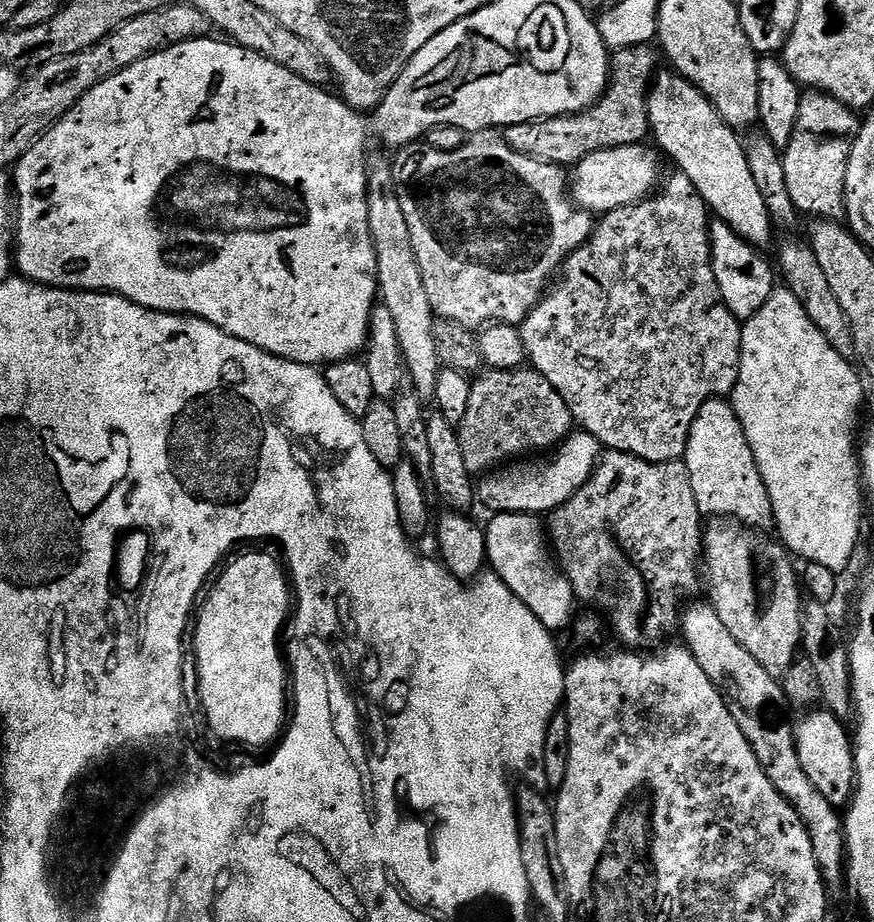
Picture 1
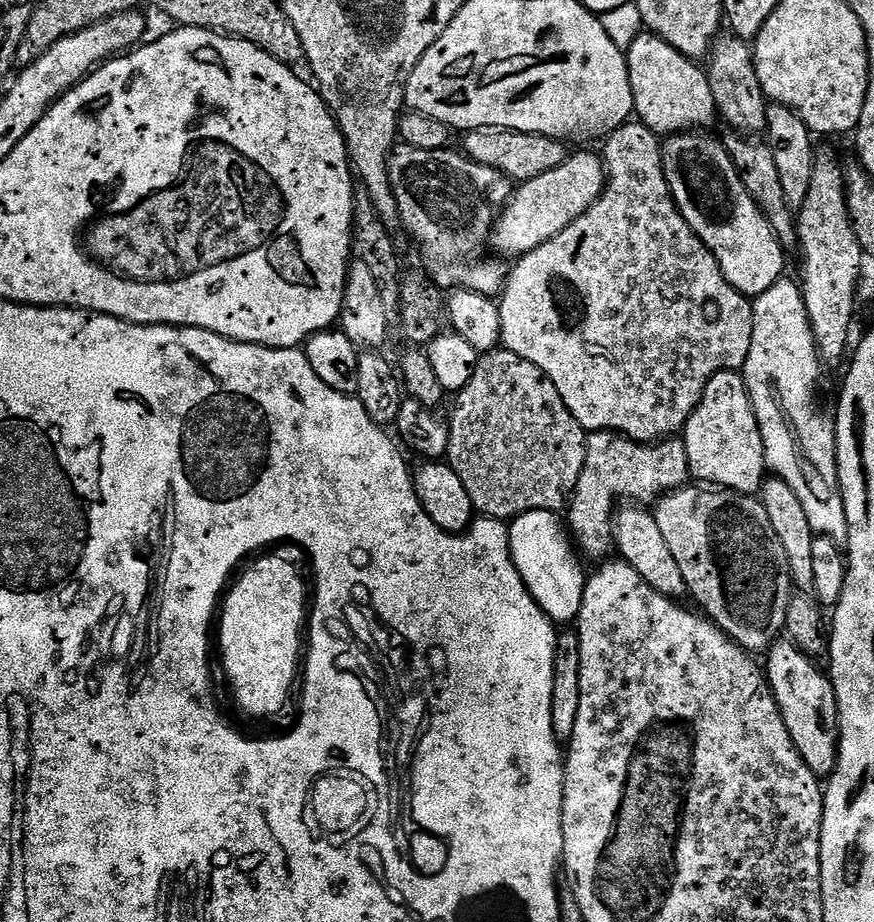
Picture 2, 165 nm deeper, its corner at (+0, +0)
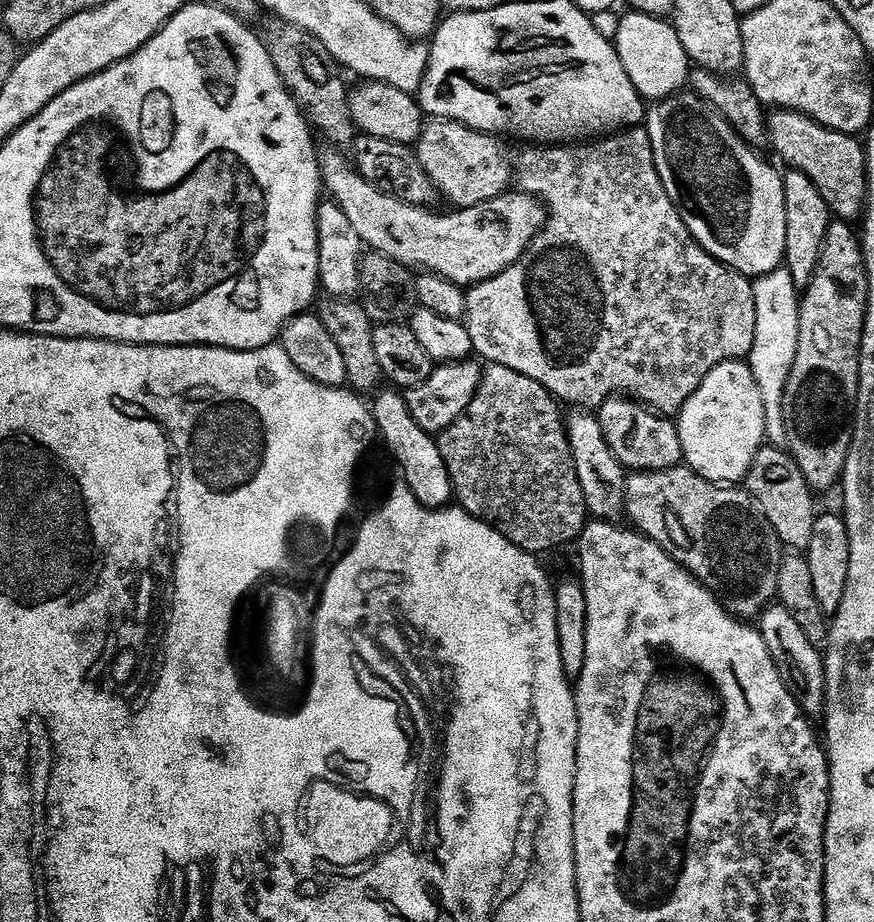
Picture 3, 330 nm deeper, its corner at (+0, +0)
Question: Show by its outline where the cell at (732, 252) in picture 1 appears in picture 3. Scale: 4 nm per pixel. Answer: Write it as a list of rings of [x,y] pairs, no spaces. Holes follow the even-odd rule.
[[[681,90],[667,96],[662,100],[657,100],[647,109],[646,127],[648,137],[654,150],[656,159],[656,169],[658,178],[662,178],[662,186],[666,186],[666,194],[674,202],[676,209],[682,214],[690,234],[696,239],[697,244],[701,244],[715,260],[720,260],[723,264],[734,269],[735,272],[741,272],[749,278],[759,278],[766,273],[772,272],[775,268],[784,264],[784,255],[786,254],[786,194],[784,193],[784,178],[781,169],[771,168],[766,161],[760,157],[761,153],[753,148],[751,144],[746,143],[743,138],[736,133],[734,126],[725,118],[723,114],[714,106],[710,106],[696,92],[691,90]]]

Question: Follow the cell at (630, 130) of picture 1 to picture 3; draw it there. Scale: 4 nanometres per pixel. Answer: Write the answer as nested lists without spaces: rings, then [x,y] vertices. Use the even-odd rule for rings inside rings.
[[[432,118],[425,123],[420,139],[414,145],[414,151],[420,160],[420,165],[424,167],[426,174],[435,184],[437,193],[441,197],[445,196],[452,203],[449,205],[453,209],[459,210],[461,208],[473,208],[490,198],[509,191],[514,180],[514,164],[510,156],[508,160],[503,146],[496,140],[499,139],[495,135],[474,130],[469,124],[463,124],[457,120]]]

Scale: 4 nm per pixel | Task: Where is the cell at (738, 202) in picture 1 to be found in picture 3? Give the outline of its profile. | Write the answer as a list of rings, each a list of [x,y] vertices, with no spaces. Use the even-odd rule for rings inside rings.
[[[628,10],[625,13],[620,16],[614,47],[638,94],[645,101],[655,102],[681,91],[690,80],[690,61],[675,28],[667,19],[646,12]]]

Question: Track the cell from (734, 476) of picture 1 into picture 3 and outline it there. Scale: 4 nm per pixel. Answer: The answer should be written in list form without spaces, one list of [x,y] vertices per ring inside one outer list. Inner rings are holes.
[[[726,360],[718,366],[714,366],[710,370],[710,374],[706,374],[706,378],[702,384],[690,394],[688,401],[678,409],[678,427],[680,430],[682,450],[684,451],[683,463],[687,465],[687,467],[693,468],[702,478],[714,480],[718,484],[739,485],[741,481],[747,477],[750,466],[754,462],[758,450],[765,447],[766,444],[766,406],[762,406],[762,390],[758,390],[758,382],[754,382],[752,367],[744,360]]]

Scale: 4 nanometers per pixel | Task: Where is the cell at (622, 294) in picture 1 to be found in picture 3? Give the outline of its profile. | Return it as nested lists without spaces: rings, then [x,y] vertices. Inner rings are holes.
[[[637,126],[621,130],[591,142],[525,148],[528,149],[520,157],[515,157],[514,180],[519,191],[543,201],[546,205],[546,219],[543,229],[533,238],[532,247],[520,260],[489,280],[483,280],[467,289],[468,301],[464,314],[472,339],[472,350],[477,357],[485,356],[485,361],[510,366],[510,370],[518,370],[534,378],[539,384],[545,384],[557,399],[568,398],[572,401],[570,403],[576,406],[599,406],[617,392],[627,394],[656,410],[678,410],[702,384],[706,374],[710,374],[714,366],[726,360],[744,360],[751,354],[756,329],[753,281],[741,272],[735,272],[722,261],[715,260],[701,244],[696,243],[682,214],[674,206],[670,194],[666,194],[662,178],[658,178],[656,159],[647,127]]]

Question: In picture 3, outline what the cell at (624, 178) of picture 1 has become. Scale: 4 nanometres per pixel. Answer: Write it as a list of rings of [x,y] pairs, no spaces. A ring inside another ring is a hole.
[[[328,151],[332,152],[319,153],[320,178],[323,187],[327,195],[335,200],[338,206],[342,206],[342,211],[346,213],[346,218],[350,218],[354,230],[358,230],[360,241],[371,251],[386,254],[397,260],[399,264],[409,266],[418,264],[419,269],[437,272],[455,284],[471,286],[496,276],[520,260],[520,257],[532,247],[532,240],[537,232],[544,227],[545,205],[537,197],[529,196],[526,192],[509,190],[473,208],[448,210],[448,213],[443,216],[440,212],[431,212],[433,210],[431,207],[411,204],[400,196],[393,196],[391,191],[367,180],[357,172],[355,163],[343,151]]]

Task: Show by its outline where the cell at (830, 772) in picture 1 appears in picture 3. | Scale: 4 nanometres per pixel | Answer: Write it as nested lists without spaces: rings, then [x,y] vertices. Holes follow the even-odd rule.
[[[773,602],[760,613],[758,627],[764,636],[766,646],[770,654],[780,665],[780,671],[790,681],[801,707],[808,713],[809,717],[816,718],[816,715],[823,713],[826,708],[826,678],[824,677],[824,656],[821,649],[810,638],[806,638],[802,626],[798,626],[798,618],[790,614],[790,610],[779,602]]]

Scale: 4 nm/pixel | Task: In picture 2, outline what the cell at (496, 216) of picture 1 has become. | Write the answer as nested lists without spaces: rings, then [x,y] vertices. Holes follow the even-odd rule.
[[[397,143],[388,155],[388,177],[394,190],[394,198],[400,211],[399,223],[416,239],[420,252],[424,255],[423,267],[431,283],[441,290],[460,290],[477,292],[483,296],[499,297],[508,279],[509,265],[503,259],[480,260],[471,264],[471,260],[480,252],[483,244],[489,243],[493,227],[504,211],[508,197],[514,191],[513,181],[503,176],[500,171],[490,166],[482,166],[465,156],[463,151],[439,148],[433,152],[414,150],[414,146]]]

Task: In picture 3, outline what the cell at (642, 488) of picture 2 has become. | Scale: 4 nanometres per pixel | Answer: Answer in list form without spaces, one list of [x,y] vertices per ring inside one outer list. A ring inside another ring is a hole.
[[[613,394],[599,405],[598,415],[602,432],[614,450],[616,457],[628,470],[649,468],[672,468],[684,459],[680,430],[675,419],[667,420],[667,415],[637,402],[624,394]]]

